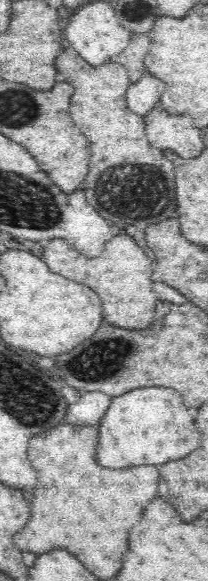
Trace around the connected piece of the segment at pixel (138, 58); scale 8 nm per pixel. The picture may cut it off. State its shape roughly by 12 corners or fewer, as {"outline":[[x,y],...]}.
{"outline":[[133,32],[128,46],[113,56],[127,69],[131,83],[148,74],[151,40]]}

